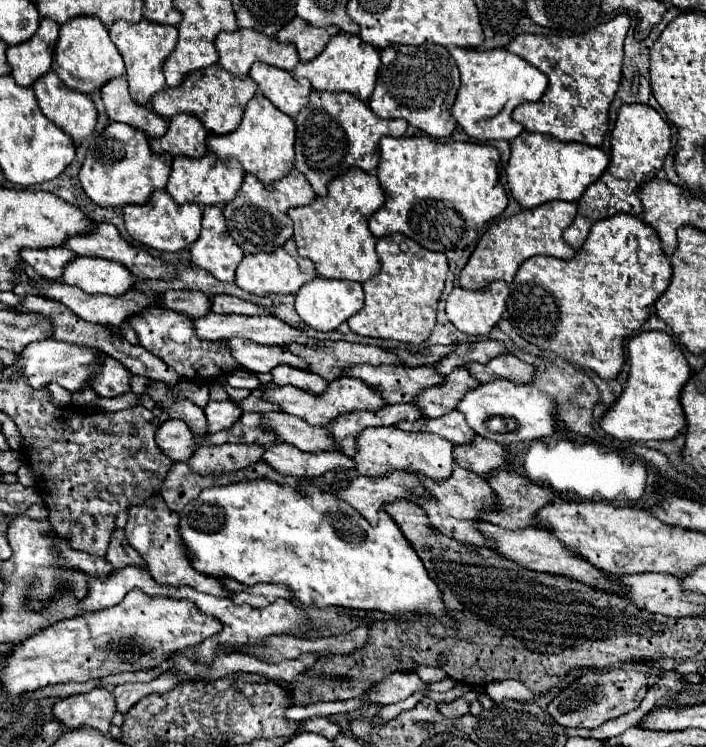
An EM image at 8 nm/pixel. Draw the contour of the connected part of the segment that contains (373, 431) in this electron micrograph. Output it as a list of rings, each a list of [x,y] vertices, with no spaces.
[[[396,426],[386,428],[366,428],[356,438],[356,472],[364,476],[384,476],[390,470],[410,470],[430,476],[434,480],[444,480],[452,472],[452,442],[430,434],[430,432],[404,432]]]

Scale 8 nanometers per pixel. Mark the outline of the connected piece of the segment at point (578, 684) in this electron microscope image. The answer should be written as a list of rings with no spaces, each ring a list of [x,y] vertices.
[[[612,668],[608,672],[586,672],[576,678],[568,688],[554,696],[548,704],[548,714],[560,726],[584,726],[584,728],[598,728],[608,720],[614,720],[622,714],[628,714],[640,706],[648,690],[648,680],[642,672],[636,670],[622,670]]]

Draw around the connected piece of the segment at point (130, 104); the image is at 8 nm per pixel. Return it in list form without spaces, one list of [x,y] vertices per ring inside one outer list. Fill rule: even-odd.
[[[124,76],[110,80],[102,86],[102,100],[110,122],[124,122],[130,124],[136,130],[142,130],[148,138],[160,138],[164,136],[168,128],[168,120],[162,116],[156,116],[148,106],[138,106],[134,100],[130,100],[128,94],[128,82]]]

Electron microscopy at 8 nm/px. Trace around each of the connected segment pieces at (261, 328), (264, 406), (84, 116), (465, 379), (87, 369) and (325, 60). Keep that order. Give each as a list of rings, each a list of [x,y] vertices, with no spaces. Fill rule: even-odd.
[[[208,312],[202,318],[194,318],[194,330],[196,336],[202,340],[228,340],[232,336],[236,338],[248,338],[252,342],[258,344],[276,344],[276,346],[286,346],[290,342],[298,342],[298,344],[306,344],[306,346],[314,346],[316,340],[304,336],[300,330],[284,324],[280,318],[272,316],[272,314],[264,314],[264,316],[220,316],[214,312]]]
[[[252,390],[248,398],[244,398],[242,402],[236,402],[242,412],[270,412],[270,410],[280,410],[276,408],[276,404],[268,404],[266,400],[262,400],[260,390]]]
[[[50,70],[32,86],[42,114],[66,132],[74,144],[84,142],[96,126],[96,108],[84,94],[68,92],[60,78]]]
[[[454,368],[442,384],[424,388],[420,396],[416,396],[414,406],[428,418],[440,418],[448,410],[454,410],[456,400],[460,400],[460,396],[464,396],[464,392],[472,386],[476,386],[476,380],[468,374],[468,370]]]
[[[54,340],[32,342],[24,348],[22,354],[18,354],[14,364],[2,368],[2,378],[4,380],[18,380],[24,376],[32,388],[44,388],[50,382],[56,382],[62,388],[76,392],[76,390],[84,388],[84,384],[88,386],[88,378],[92,376],[92,372],[96,368],[96,354],[98,352],[100,350],[80,348],[74,344],[64,344],[64,342],[54,342]]]
[[[340,32],[338,36],[334,36],[330,40],[330,44],[326,44],[324,52],[320,56],[316,56],[316,60],[312,60],[310,64],[300,62],[294,68],[292,76],[296,80],[308,78],[308,82],[312,84],[312,90],[318,90],[318,92],[348,92],[348,94],[356,96],[358,100],[366,102],[370,98],[372,90],[374,90],[378,68],[380,68],[380,56],[378,56],[376,48],[364,44],[360,40],[360,36]]]

